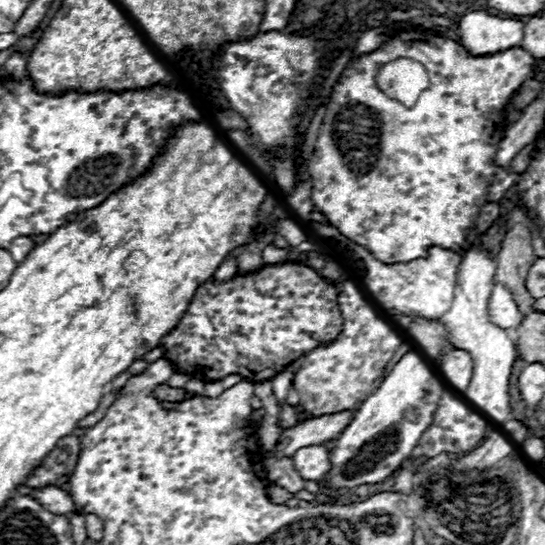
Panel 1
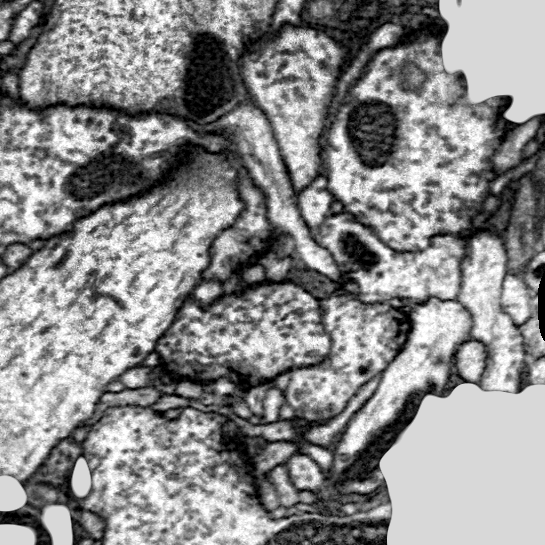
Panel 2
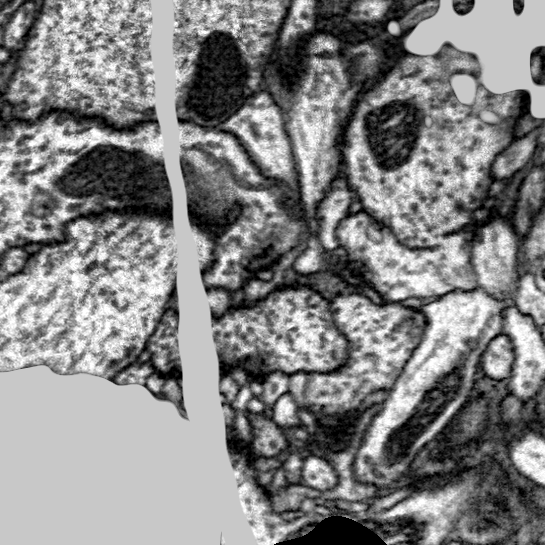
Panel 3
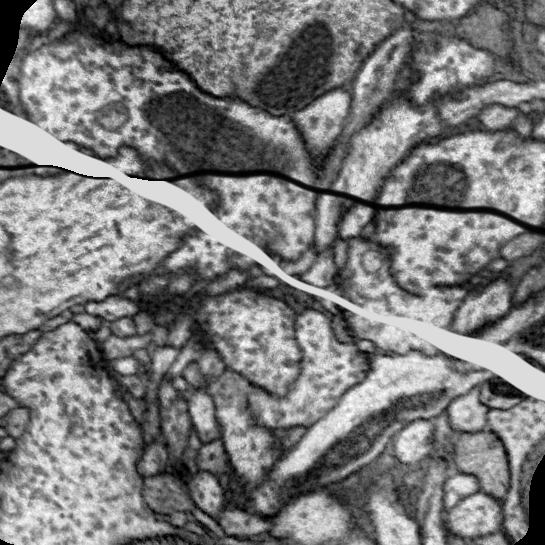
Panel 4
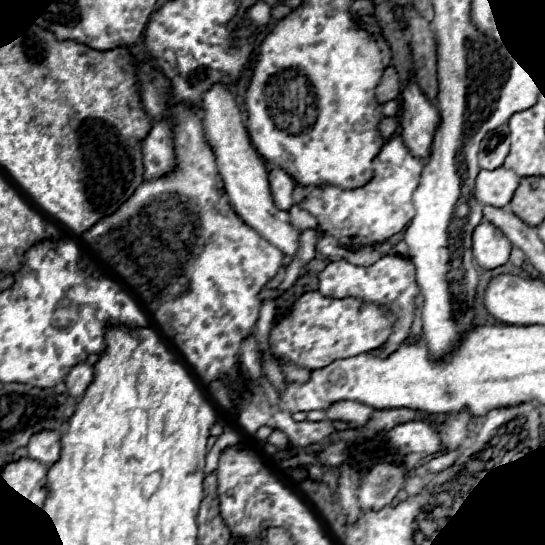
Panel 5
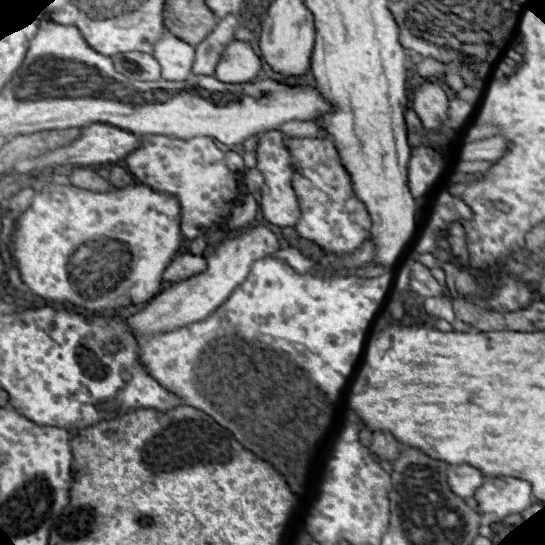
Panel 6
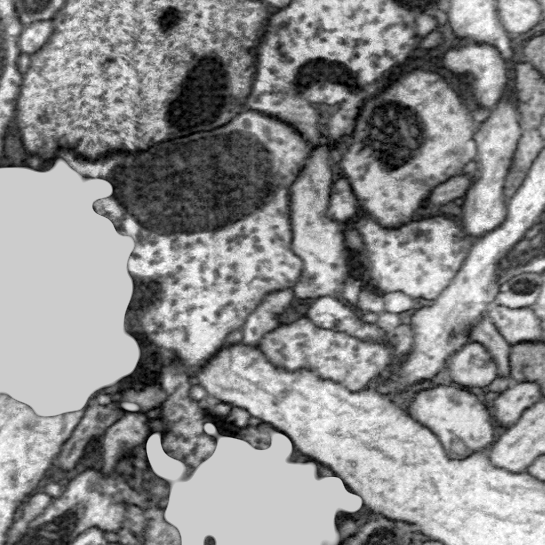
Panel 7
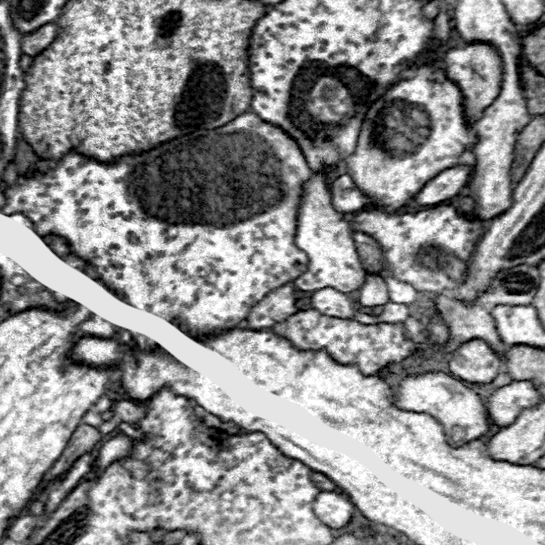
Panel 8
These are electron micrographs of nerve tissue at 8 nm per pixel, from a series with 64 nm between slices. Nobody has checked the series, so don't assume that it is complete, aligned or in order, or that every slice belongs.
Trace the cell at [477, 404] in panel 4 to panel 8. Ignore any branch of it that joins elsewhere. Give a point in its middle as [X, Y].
[519, 325]

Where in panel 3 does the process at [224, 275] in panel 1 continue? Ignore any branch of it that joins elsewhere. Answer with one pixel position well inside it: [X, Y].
[218, 299]

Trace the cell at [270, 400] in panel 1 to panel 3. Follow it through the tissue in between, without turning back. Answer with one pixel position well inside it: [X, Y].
[275, 385]

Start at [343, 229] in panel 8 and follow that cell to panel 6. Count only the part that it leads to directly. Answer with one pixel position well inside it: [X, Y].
[183, 302]

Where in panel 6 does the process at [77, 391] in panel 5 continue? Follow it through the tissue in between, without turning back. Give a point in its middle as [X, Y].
[385, 447]

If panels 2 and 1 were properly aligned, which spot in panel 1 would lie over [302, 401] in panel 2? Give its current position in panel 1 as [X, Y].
[314, 390]

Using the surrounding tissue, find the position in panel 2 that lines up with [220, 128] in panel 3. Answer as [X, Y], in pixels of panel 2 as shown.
[213, 129]

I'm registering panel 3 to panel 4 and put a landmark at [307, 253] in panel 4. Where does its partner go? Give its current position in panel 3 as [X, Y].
[311, 251]

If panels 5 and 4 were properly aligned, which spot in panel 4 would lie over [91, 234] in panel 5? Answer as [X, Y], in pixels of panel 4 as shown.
[228, 108]

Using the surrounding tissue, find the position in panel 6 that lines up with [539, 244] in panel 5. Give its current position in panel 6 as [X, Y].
[230, 14]

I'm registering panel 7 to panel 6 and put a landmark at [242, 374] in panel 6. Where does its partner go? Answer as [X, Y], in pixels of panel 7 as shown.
[221, 181]

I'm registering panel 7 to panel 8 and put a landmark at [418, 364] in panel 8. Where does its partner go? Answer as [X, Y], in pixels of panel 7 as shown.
[414, 370]

